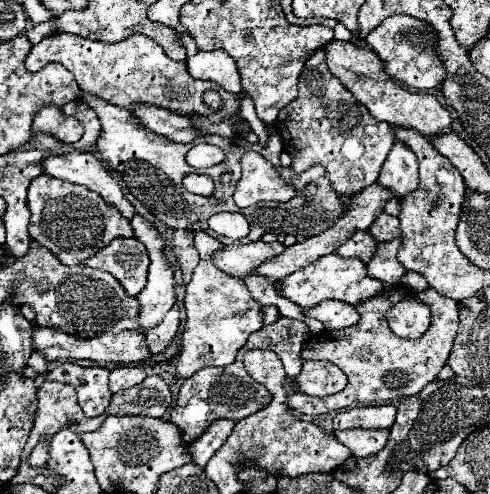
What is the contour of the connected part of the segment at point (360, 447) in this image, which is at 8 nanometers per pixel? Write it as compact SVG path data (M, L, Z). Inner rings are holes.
M353 428L353 430L335 430L335 436L341 444L345 444L353 452L353 456L361 458L361 456L373 456L379 450L383 450L389 438L389 430Z

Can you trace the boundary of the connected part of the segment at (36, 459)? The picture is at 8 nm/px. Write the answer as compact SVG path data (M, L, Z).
M43 438L43 442L39 442L29 456L31 466L45 466L45 462L47 462L47 438Z

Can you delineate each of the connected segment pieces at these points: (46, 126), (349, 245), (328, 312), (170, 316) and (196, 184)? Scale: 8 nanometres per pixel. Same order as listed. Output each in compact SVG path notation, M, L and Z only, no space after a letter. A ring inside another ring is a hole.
M45 106L33 118L33 134L35 136L49 134L49 136L57 138L59 142L73 144L73 142L81 140L83 130L81 130L81 124L77 122L77 118L65 116L59 106Z
M355 232L345 244L337 248L337 254L343 258L359 258L367 264L375 254L375 246L377 242L369 232Z
M325 300L319 306L305 310L303 312L307 318L315 318L323 322L327 330L341 330L347 326L353 326L353 322L359 320L357 310L347 304L347 302L337 302L337 300Z
M173 306L173 308L165 314L165 318L163 318L157 326L153 326L153 330L149 330L149 334L145 334L145 336L147 336L149 350L151 350L153 354L163 352L163 350L171 344L171 340L177 336L179 324L181 324L179 306Z
M189 174L185 180L185 188L193 194L203 194L203 196L211 196L213 194L213 178L207 174Z

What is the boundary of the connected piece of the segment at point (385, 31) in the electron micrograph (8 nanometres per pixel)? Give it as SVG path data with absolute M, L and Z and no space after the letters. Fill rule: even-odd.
M399 14L399 16L385 18L375 30L371 30L371 34L365 38L365 42L383 60L387 74L411 88L433 90L447 78L445 66L437 58L437 32L429 24L425 24L413 16Z

